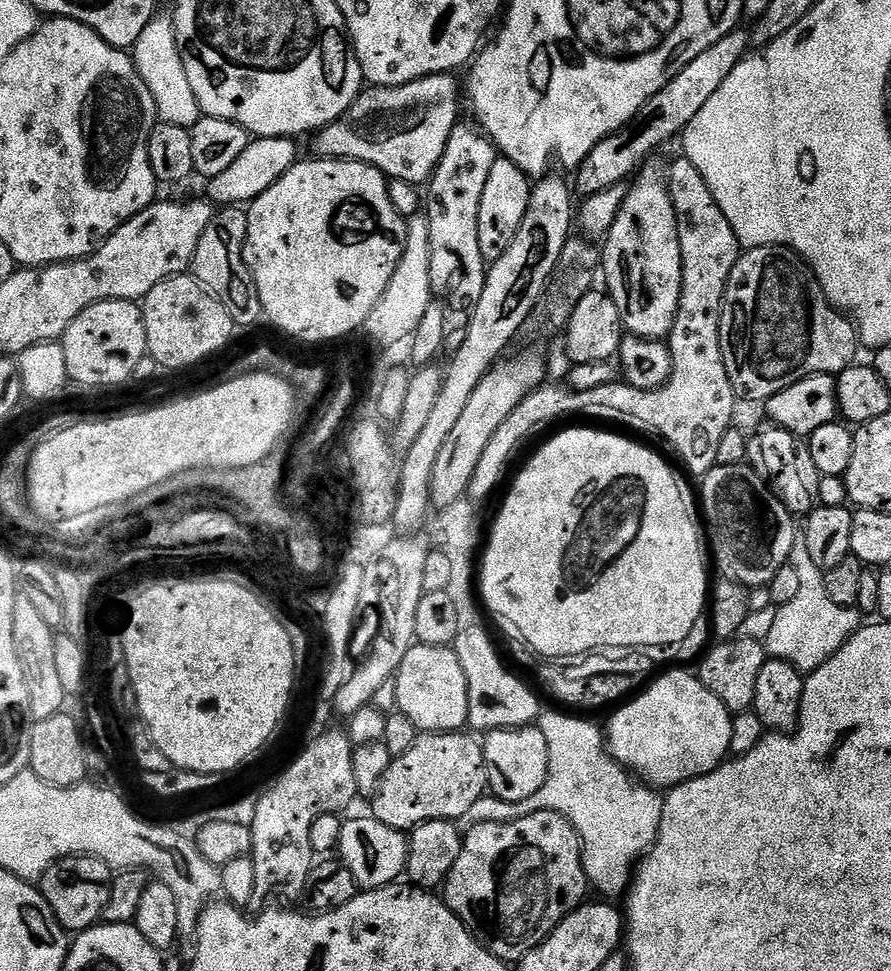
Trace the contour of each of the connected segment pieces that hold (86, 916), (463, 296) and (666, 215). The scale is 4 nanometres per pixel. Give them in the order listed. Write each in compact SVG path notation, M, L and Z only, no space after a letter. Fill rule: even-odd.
M62 856L46 869L38 887L57 922L69 933L79 934L101 923L113 879L113 869L96 856Z
M457 123L446 142L446 150L442 150L438 166L432 172L432 179L426 185L426 219L430 234L430 286L437 297L448 296L454 307L464 310L471 309L472 305L478 302L478 298L482 298L482 290L488 277L486 261L482 258L482 242L478 242L478 210L482 210L482 194L486 191L486 181L490 179L490 170L498 159L492 139L479 127L469 124Z
M656 162L645 164L630 187L615 209L608 241L602 244L602 280L608 283L606 291L618 306L623 331L643 340L663 341L672 328L682 290L678 218L665 169Z

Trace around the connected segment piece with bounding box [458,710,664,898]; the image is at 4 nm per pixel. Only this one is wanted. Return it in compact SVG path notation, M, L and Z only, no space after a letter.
M541 711L538 727L542 734L546 734L546 750L550 754L546 782L538 794L526 798L526 802L511 804L505 800L497 800L486 794L462 814L458 821L461 829L467 830L478 826L482 822L510 822L519 816L527 816L529 812L557 812L562 814L574 826L580 836L580 853L584 859L584 872L588 876L588 883L593 889L601 892L601 897L623 897L627 893L636 871L637 864L648 855L662 822L664 796L655 788L641 786L624 767L613 758L608 751L605 733L596 724L588 720L579 720L579 715L564 712Z

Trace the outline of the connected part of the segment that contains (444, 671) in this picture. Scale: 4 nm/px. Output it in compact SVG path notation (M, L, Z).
M412 645L394 675L396 706L421 733L458 732L468 723L468 687L462 662L452 646Z

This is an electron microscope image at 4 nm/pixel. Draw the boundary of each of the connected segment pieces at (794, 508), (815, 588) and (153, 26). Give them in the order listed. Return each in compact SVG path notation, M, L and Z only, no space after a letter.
M775 426L760 433L752 434L747 444L747 463L759 478L769 484L775 497L780 500L781 504L794 516L807 515L817 505L818 482L820 479L817 467L814 466L814 460L807 454L807 447L792 432Z
M804 547L792 549L790 567L798 574L798 594L794 602L786 602L775 609L776 617L768 628L768 637L763 637L762 643L771 659L785 660L802 674L810 674L853 636L856 629L861 627L862 616L855 607L840 608L830 602L830 594L826 594L824 585L824 573L814 566L814 562L810 562Z
M157 15L142 30L142 38L134 46L136 70L142 82L150 90L156 103L156 115L163 123L173 124L191 129L201 118L200 107L194 98L194 90L190 90L190 80L186 78L186 70L182 66L182 58L178 54L176 32L172 29L172 21L167 15Z

